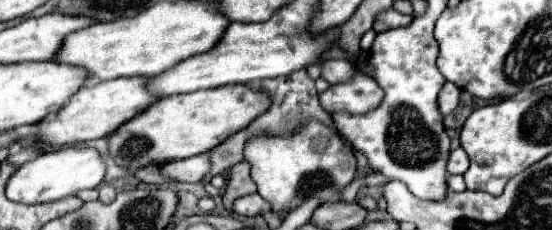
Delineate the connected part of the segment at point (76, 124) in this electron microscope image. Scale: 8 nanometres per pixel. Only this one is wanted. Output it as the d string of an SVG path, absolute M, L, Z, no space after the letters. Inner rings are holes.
M119 77L111 81L99 81L91 87L83 87L57 115L47 117L39 123L41 141L49 145L75 145L115 133L123 123L159 101L159 95L147 91L147 81L149 77Z

